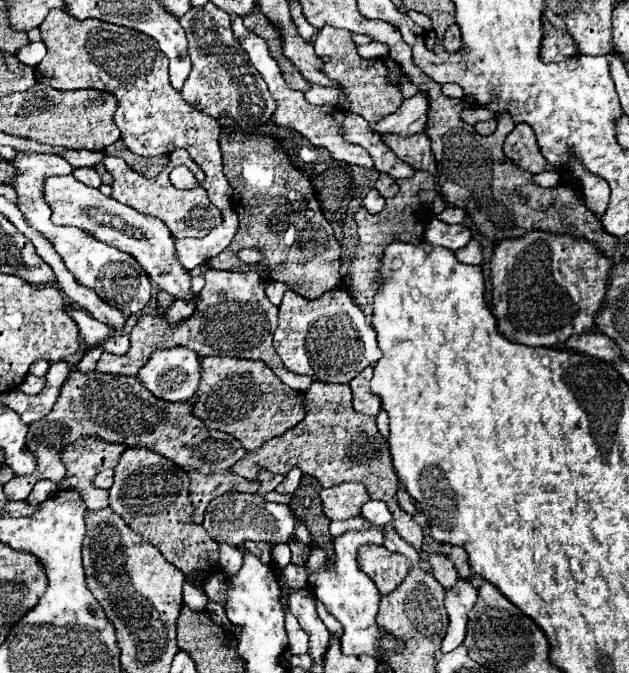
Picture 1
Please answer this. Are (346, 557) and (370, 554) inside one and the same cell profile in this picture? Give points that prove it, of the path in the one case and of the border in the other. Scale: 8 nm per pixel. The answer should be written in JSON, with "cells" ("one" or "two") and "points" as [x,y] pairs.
{"cells":"two","points":[[381,595],[372,579],[360,570],[356,556],[358,550],[366,544],[383,545]]}

